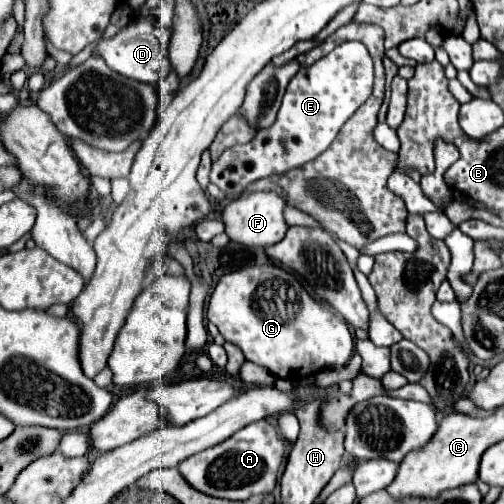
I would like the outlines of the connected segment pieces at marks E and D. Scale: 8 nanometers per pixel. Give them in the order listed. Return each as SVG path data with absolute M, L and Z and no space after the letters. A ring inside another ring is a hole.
M344 42L336 46L312 66L298 70L288 84L280 112L272 126L258 130L252 142L220 154L220 158L212 164L210 182L228 196L240 196L254 180L284 174L286 170L314 160L332 144L340 126L368 100L372 84L374 68L366 46L360 42Z
M136 16L128 28L120 30L114 38L110 40L102 40L98 44L98 48L94 50L96 54L100 54L104 58L104 62L116 70L118 74L138 80L138 82L146 82L146 84L158 84L170 68L168 62L168 44L170 44L170 32L164 26L158 26L156 20L146 20L142 16ZM164 54L166 54L166 62L164 62Z

